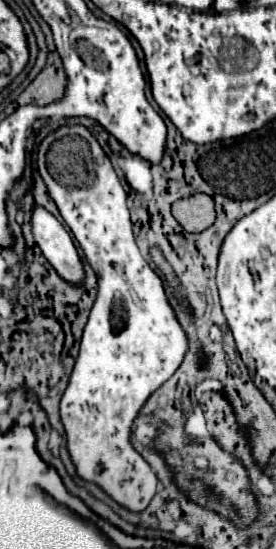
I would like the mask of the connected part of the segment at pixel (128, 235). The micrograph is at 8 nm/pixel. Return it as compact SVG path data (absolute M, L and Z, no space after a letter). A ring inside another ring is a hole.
M83 125L62 126L49 134L37 149L36 164L38 167L53 201L59 207L61 217L73 231L75 239L79 241L81 249L85 251L87 261L91 263L93 271L97 273L99 279L99 293L95 299L95 305L91 309L89 321L85 325L83 337L81 337L81 349L75 359L73 373L69 377L67 389L61 397L61 421L65 427L67 435L67 451L71 455L71 461L77 469L77 475L83 481L99 485L113 501L123 505L125 509L133 513L145 511L149 501L153 499L157 491L157 477L155 471L147 465L147 461L131 447L129 443L129 431L131 423L141 409L141 405L147 401L151 391L161 387L181 365L189 341L187 333L179 325L175 311L169 303L165 283L157 275L157 271L143 259L133 231L131 231L131 221L129 221L129 211L125 205L125 189L121 187L111 161L105 157L105 153L96 138ZM78 135L88 141L93 157L97 163L97 179L93 181L93 187L61 187L61 183L53 183L53 177L49 175L46 163L46 155L50 145L65 136Z

